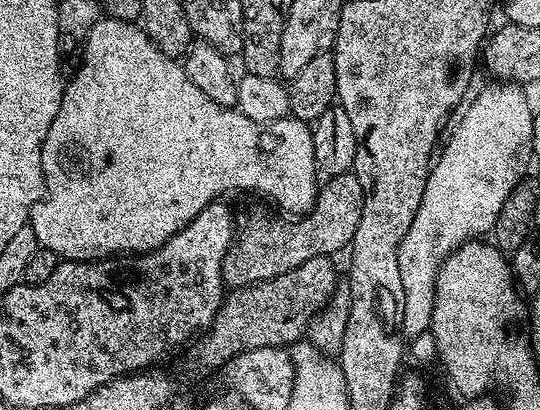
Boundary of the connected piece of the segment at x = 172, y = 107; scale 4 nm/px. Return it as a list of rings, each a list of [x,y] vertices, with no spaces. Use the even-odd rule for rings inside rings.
[[[104,17],[99,20],[97,25],[93,25],[93,29],[87,34],[83,47],[83,60],[79,63],[79,68],[75,71],[75,76],[70,76],[69,82],[63,88],[63,100],[61,101],[61,109],[57,109],[57,117],[53,117],[53,125],[49,125],[49,133],[43,142],[41,149],[41,165],[43,166],[43,198],[39,199],[33,205],[29,225],[33,229],[33,233],[37,237],[40,248],[44,251],[51,251],[54,255],[59,256],[63,261],[90,261],[92,259],[109,259],[118,257],[128,253],[142,253],[144,251],[152,251],[161,245],[165,245],[165,241],[169,241],[169,237],[176,235],[185,225],[189,225],[189,221],[193,221],[193,217],[197,217],[197,213],[201,213],[201,209],[205,209],[210,203],[222,200],[226,191],[256,191],[259,195],[268,195],[269,198],[275,199],[275,203],[283,211],[288,211],[288,216],[302,217],[308,215],[315,208],[315,197],[319,194],[321,186],[321,172],[315,161],[315,146],[313,145],[313,137],[311,136],[312,128],[308,124],[294,117],[286,119],[278,119],[272,123],[262,123],[261,121],[249,121],[249,117],[245,117],[235,107],[222,107],[217,105],[217,101],[209,101],[209,97],[205,97],[205,93],[201,93],[201,89],[197,89],[197,85],[193,85],[193,81],[185,73],[182,62],[179,59],[171,59],[161,49],[157,49],[157,45],[151,38],[144,33],[142,26],[136,25],[134,22],[125,19],[112,19]]]

